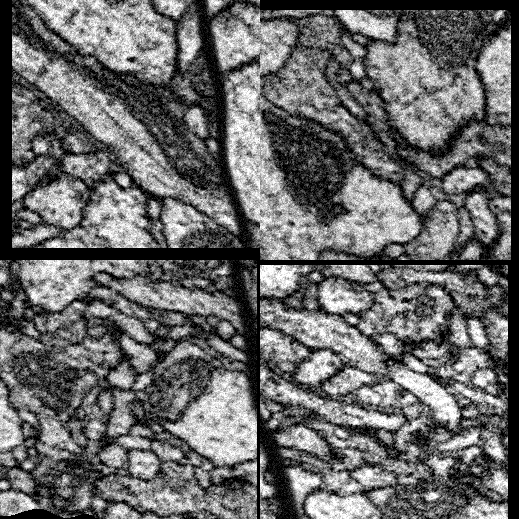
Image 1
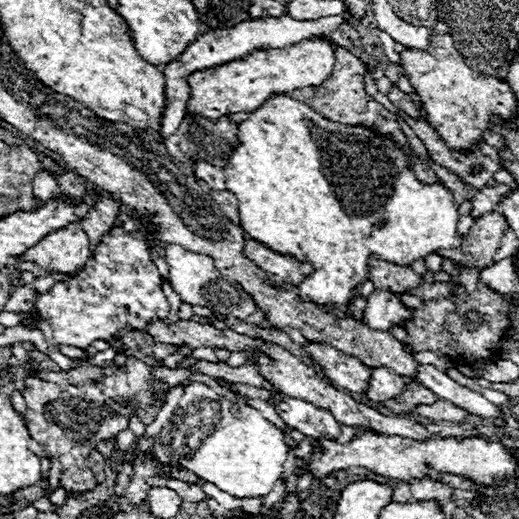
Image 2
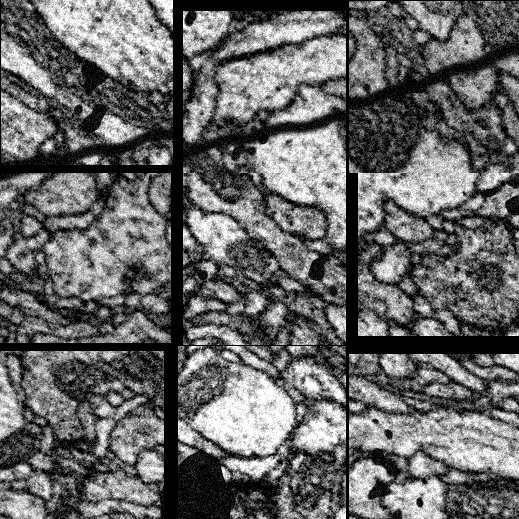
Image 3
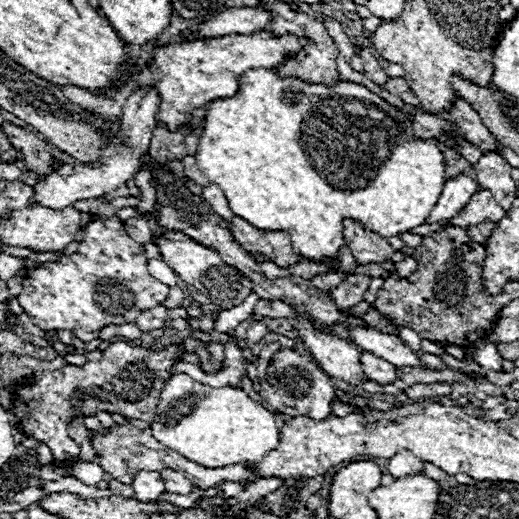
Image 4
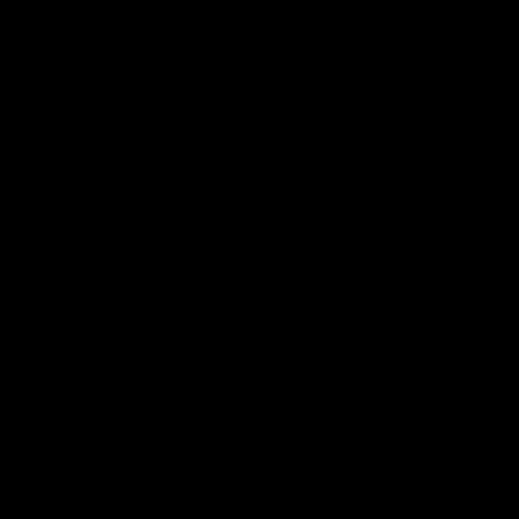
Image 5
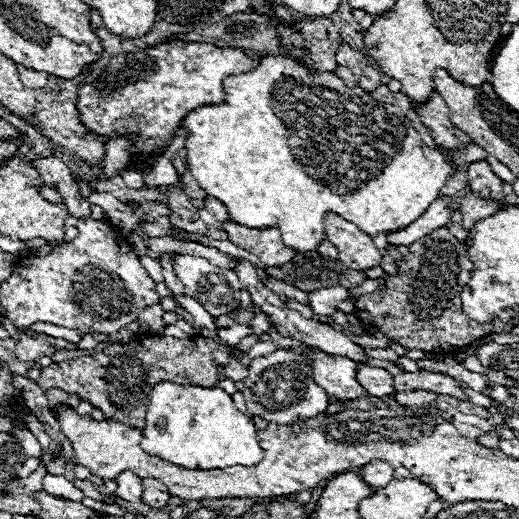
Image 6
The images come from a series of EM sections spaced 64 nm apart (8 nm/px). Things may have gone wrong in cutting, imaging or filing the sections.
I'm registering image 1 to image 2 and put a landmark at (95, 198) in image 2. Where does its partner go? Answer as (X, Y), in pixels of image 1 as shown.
(95, 147)

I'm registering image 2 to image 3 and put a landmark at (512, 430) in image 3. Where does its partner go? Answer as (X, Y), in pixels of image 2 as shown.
(509, 445)

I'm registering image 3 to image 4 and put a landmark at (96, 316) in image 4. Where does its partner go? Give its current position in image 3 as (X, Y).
(117, 285)

